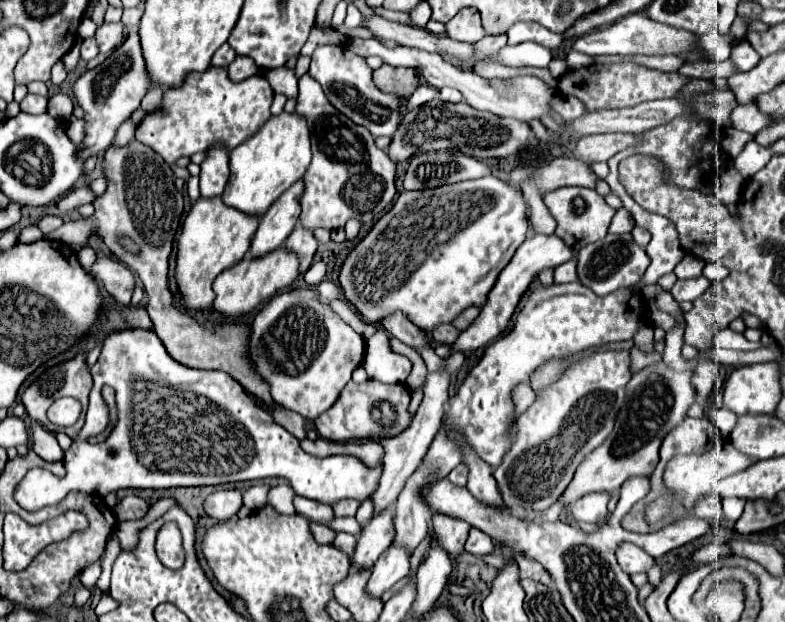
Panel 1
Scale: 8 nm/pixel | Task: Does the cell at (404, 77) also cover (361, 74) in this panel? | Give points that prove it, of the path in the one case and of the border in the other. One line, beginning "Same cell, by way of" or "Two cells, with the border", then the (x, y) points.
Two cells, with the border (373, 71), (373, 81), (375, 82), (375, 85), (381, 91), (395, 95), (395, 97), (398, 97), (403, 103)

